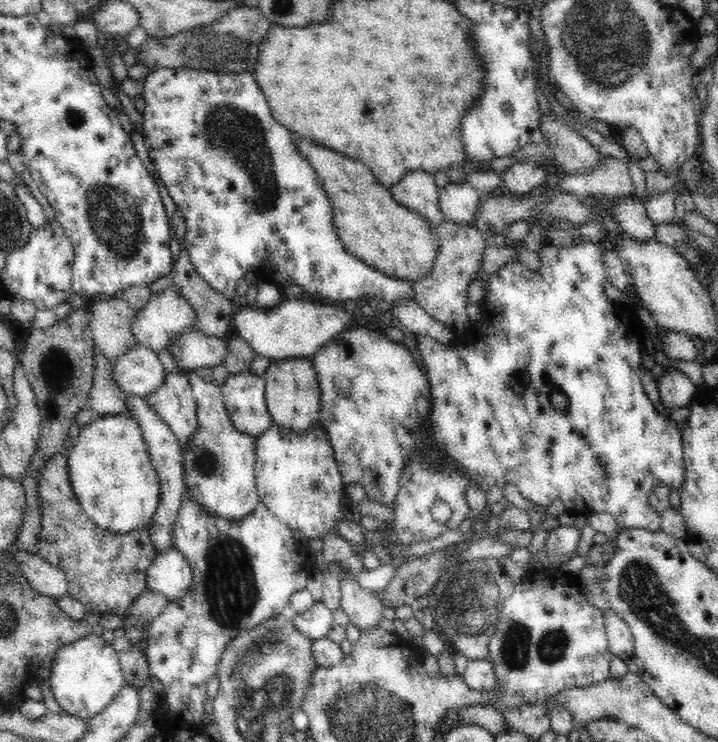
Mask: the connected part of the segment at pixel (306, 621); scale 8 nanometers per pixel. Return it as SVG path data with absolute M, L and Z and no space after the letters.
M315 602L306 612L297 613L293 622L302 635L316 641L327 637L332 630L332 612L322 602Z

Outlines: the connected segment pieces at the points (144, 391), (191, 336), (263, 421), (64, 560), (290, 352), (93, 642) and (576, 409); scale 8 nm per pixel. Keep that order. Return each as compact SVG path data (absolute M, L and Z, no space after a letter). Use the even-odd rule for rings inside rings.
M136 345L118 361L111 362L114 379L120 391L128 397L146 400L167 381L168 372L158 359L158 353L147 346Z
M198 329L186 330L173 336L165 349L178 361L181 372L188 375L190 371L222 364L228 352L228 337L204 334Z
M250 372L229 374L220 390L223 402L228 409L228 415L236 431L256 438L274 424L267 409L266 381L264 381L263 377Z
M52 455L37 478L42 518L37 542L38 554L48 564L59 568L68 579L65 596L84 605L92 614L112 613L121 617L147 588L148 566L157 550L147 529L130 533L111 533L88 518L72 489L66 458Z
M296 298L280 301L274 308L240 308L232 321L232 335L245 340L254 351L254 355L264 356L272 361L281 359L312 357L324 350L327 342L336 341L339 334L348 329L360 327L360 316L350 316L348 312L340 312L339 308L320 306L316 302L302 302Z
M88 634L80 641L71 642L56 651L50 661L49 685L63 714L87 720L100 714L125 685L119 652L102 636Z
M572 229L576 235L575 246L556 248L544 237L543 247L539 250L540 268L538 270L527 269L519 261L508 260L494 274L489 276L485 299L481 302L481 318L470 323L467 332L458 337L453 346L443 345L433 338L417 335L417 343L424 374L428 376L428 383L432 386L432 428L426 442L432 442L439 450L446 450L454 460L454 468L448 473L448 469L432 470L428 461L412 460L403 466L400 481L400 492L396 496L396 502L392 507L394 519L391 521L391 529L388 530L388 540L396 546L410 546L416 542L426 542L444 534L446 530L454 530L463 527L465 518L470 512L466 501L466 491L471 484L482 489L486 493L490 487L497 485L504 488L507 484L515 485L522 497L538 506L548 507L558 498L565 508L577 515L588 515L593 512L607 512L616 519L619 530L623 528L643 528L644 530L660 530L660 513L658 509L650 507L652 488L656 482L670 482L670 486L680 488L684 486L685 468L683 461L683 432L680 424L674 424L669 418L660 416L652 402L648 400L642 385L642 373L645 371L642 365L642 355L639 335L627 335L625 325L619 318L620 306L606 297L604 291L604 278L602 275L602 245L601 243L586 242L578 230ZM562 388L570 400L570 410L554 410L550 402L552 390ZM435 501L444 501L451 507L450 519L444 524L439 524L430 513L430 508Z

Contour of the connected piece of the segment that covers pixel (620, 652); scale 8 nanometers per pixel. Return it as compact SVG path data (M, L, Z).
M610 609L605 611L604 620L611 653L613 656L619 656L632 667L635 650L630 626L619 617L618 612Z

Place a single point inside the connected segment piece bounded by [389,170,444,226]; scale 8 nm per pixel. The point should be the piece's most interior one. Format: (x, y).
(417, 190)

